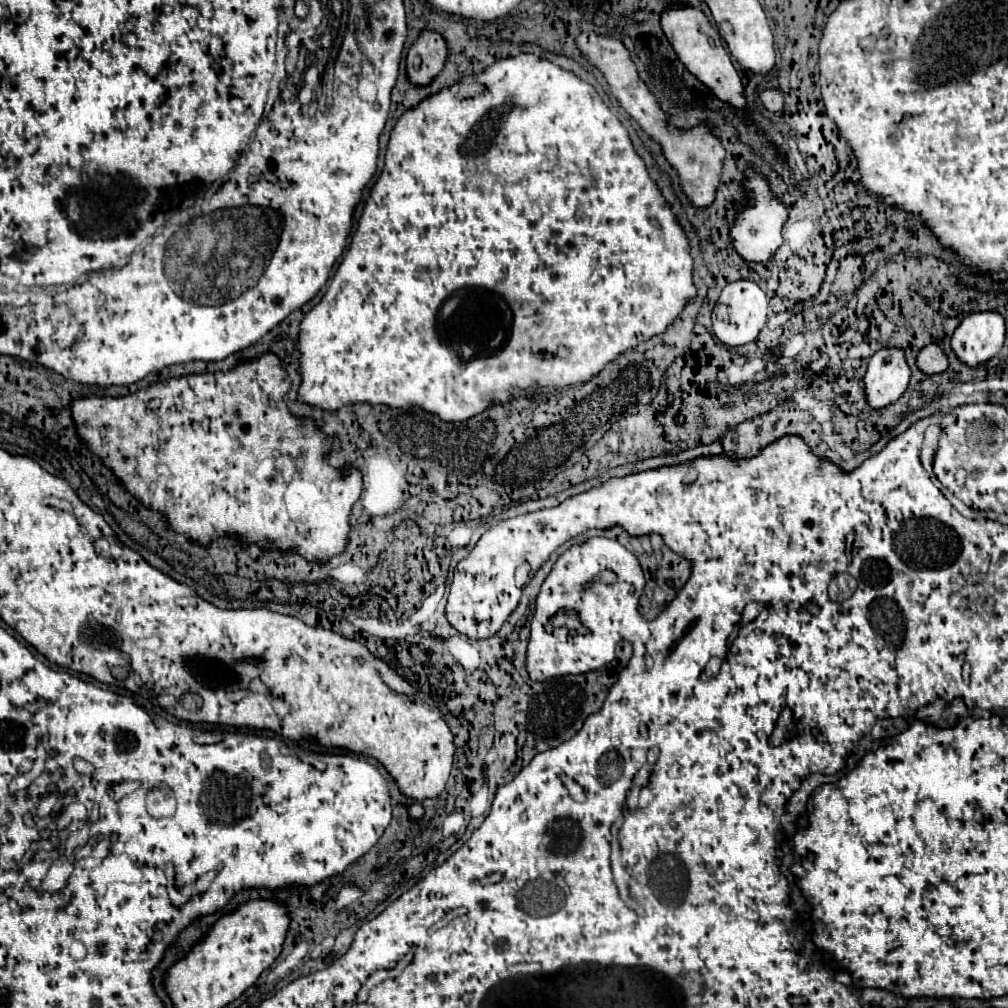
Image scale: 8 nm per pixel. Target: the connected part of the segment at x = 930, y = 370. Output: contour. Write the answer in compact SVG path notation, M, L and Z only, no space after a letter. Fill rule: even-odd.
M937 343L925 345L917 355L917 367L927 375L943 373L947 369L947 365L949 365L947 363L947 355L941 349L941 345L937 345Z

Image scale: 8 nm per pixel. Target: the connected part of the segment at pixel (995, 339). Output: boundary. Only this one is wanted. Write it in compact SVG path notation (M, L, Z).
M997 311L969 313L951 337L951 347L959 361L969 367L989 361L1001 351L1005 341L1005 319Z

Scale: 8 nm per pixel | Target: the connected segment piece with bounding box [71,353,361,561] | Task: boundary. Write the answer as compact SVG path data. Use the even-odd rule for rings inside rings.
M267 353L251 363L239 363L235 369L227 373L177 377L177 379L169 379L167 383L155 383L149 389L137 391L127 397L89 397L89 399L85 397L85 399L73 401L71 409L73 409L73 421L77 425L77 433L85 439L87 447L95 455L99 455L109 469L113 469L113 473L125 485L125 489L131 495L135 495L145 507L163 511L169 527L175 533L183 533L199 545L209 545L215 537L221 537L221 535L239 535L245 543L257 543L257 545L265 545L281 551L295 551L309 561L327 561L333 555L339 555L347 545L351 507L361 495L361 473L355 469L347 469L341 473L323 461L323 455L331 449L331 441L327 441L327 437L311 421L301 421L291 417L289 407L283 401L283 395L287 393L287 389L289 389L289 381L285 381L285 371L281 367L281 361L275 355ZM265 459L273 459L273 471L269 477L257 479L255 471L259 463Z

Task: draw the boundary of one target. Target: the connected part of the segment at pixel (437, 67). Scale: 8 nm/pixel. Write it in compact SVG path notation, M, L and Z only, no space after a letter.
M421 31L407 53L407 77L413 85L427 85L445 65L447 43L437 31Z

